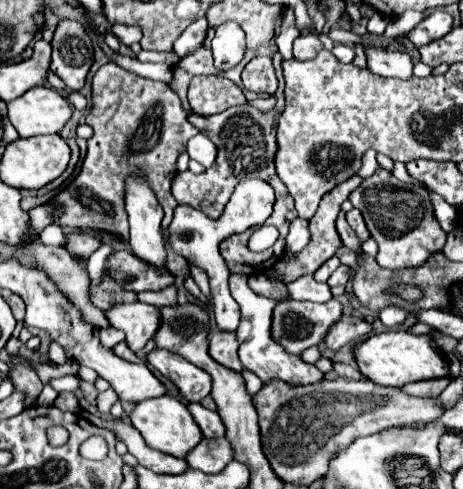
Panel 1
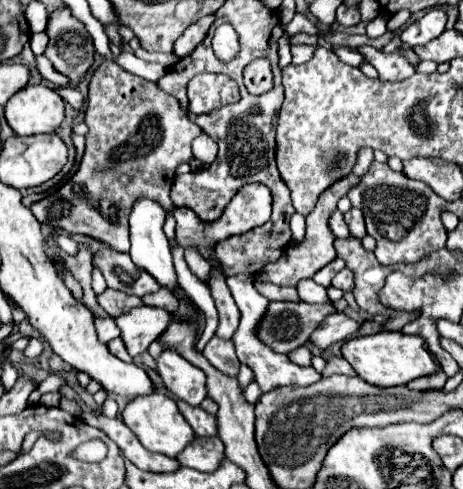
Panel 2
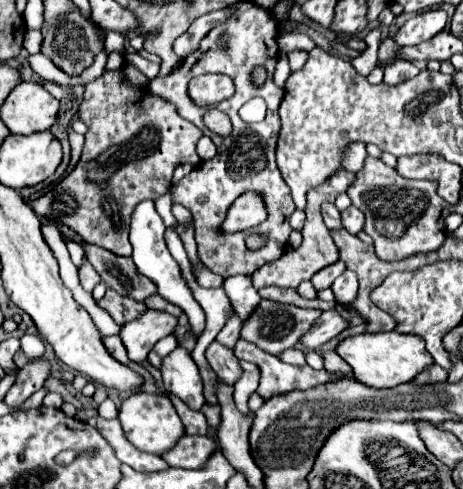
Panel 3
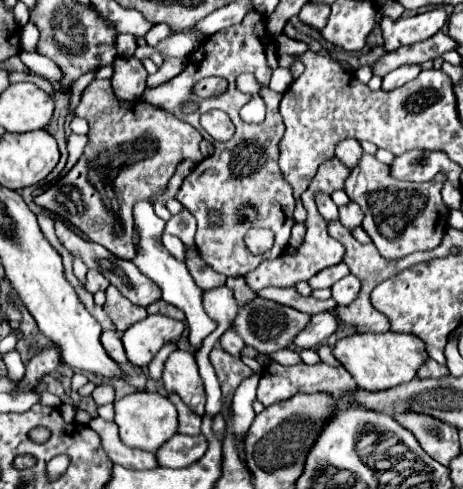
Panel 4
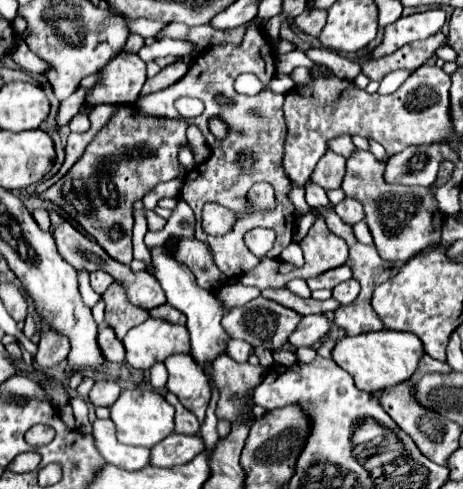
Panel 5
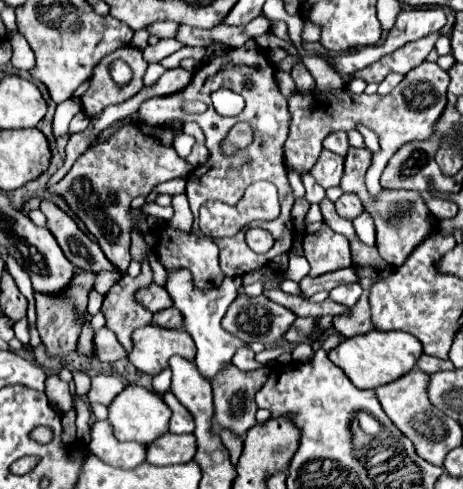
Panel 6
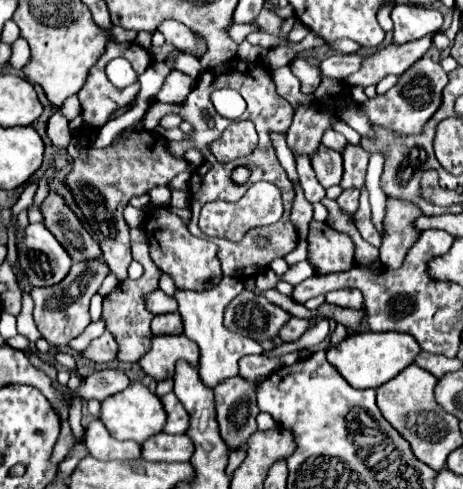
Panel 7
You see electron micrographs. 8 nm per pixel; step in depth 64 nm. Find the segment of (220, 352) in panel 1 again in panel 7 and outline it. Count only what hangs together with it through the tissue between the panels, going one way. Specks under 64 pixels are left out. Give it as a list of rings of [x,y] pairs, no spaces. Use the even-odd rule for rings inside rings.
[[[232,376],[214,388],[214,400],[216,400],[216,420],[220,424],[220,436],[230,448],[240,448],[254,432],[256,432],[256,388],[262,380],[244,380],[242,376]]]

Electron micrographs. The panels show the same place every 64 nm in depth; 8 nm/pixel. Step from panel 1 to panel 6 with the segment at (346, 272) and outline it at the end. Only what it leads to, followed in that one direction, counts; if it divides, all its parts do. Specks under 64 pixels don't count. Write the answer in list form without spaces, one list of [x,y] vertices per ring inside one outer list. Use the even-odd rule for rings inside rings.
[[[340,284],[340,286],[336,286],[336,288],[330,292],[330,298],[332,298],[334,302],[344,304],[344,306],[350,308],[350,306],[356,304],[356,300],[360,298],[360,294],[362,294],[360,284]]]

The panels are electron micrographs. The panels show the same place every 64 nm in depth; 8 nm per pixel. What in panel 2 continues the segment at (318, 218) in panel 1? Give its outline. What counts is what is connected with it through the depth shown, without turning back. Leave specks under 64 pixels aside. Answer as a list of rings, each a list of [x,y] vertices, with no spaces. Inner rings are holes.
[[[350,174],[342,180],[338,180],[336,184],[332,184],[332,188],[324,190],[322,196],[318,198],[318,204],[316,204],[314,212],[306,216],[306,238],[304,238],[304,242],[296,248],[288,246],[284,250],[284,256],[280,256],[280,260],[274,262],[274,264],[264,266],[262,272],[258,274],[258,278],[262,282],[272,282],[272,284],[278,284],[278,286],[296,286],[302,278],[312,278],[320,268],[324,268],[328,262],[332,262],[336,258],[336,250],[334,250],[336,236],[332,236],[332,230],[328,228],[328,216],[332,216],[332,212],[336,210],[338,200],[344,198],[358,182],[360,182],[360,178],[356,174]]]

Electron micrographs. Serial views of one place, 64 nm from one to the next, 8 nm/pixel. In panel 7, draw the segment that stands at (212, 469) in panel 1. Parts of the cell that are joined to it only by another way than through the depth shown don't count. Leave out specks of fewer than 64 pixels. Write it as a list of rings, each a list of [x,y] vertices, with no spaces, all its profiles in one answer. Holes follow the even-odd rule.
[[[160,432],[142,444],[142,458],[150,462],[190,462],[194,452],[192,440],[182,436],[172,436]]]

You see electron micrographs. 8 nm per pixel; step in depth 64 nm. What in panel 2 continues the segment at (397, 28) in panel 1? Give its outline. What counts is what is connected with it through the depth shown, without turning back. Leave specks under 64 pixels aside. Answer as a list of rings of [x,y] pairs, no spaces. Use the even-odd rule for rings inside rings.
[[[400,10],[393,14],[393,16],[387,22],[387,30],[394,31],[400,28],[409,21],[410,16],[411,12],[409,10]]]

